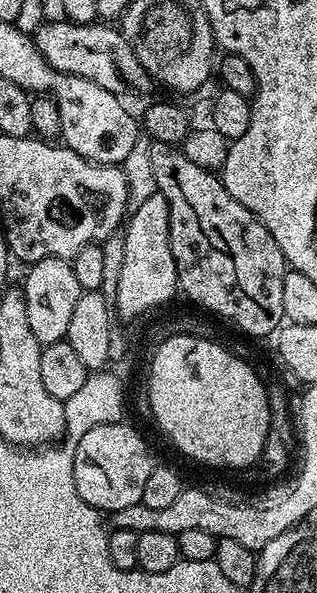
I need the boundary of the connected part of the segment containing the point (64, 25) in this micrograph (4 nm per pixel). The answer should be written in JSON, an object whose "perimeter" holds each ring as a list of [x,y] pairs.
{"perimeter":[[[49,18],[32,33],[33,46],[41,59],[55,70],[87,78],[103,86],[103,90],[121,94],[124,93],[125,83],[128,80],[146,79],[147,73],[135,58],[131,46],[125,40],[125,35],[116,27],[108,28],[105,24],[108,23],[75,24],[64,18],[58,20]]]}

